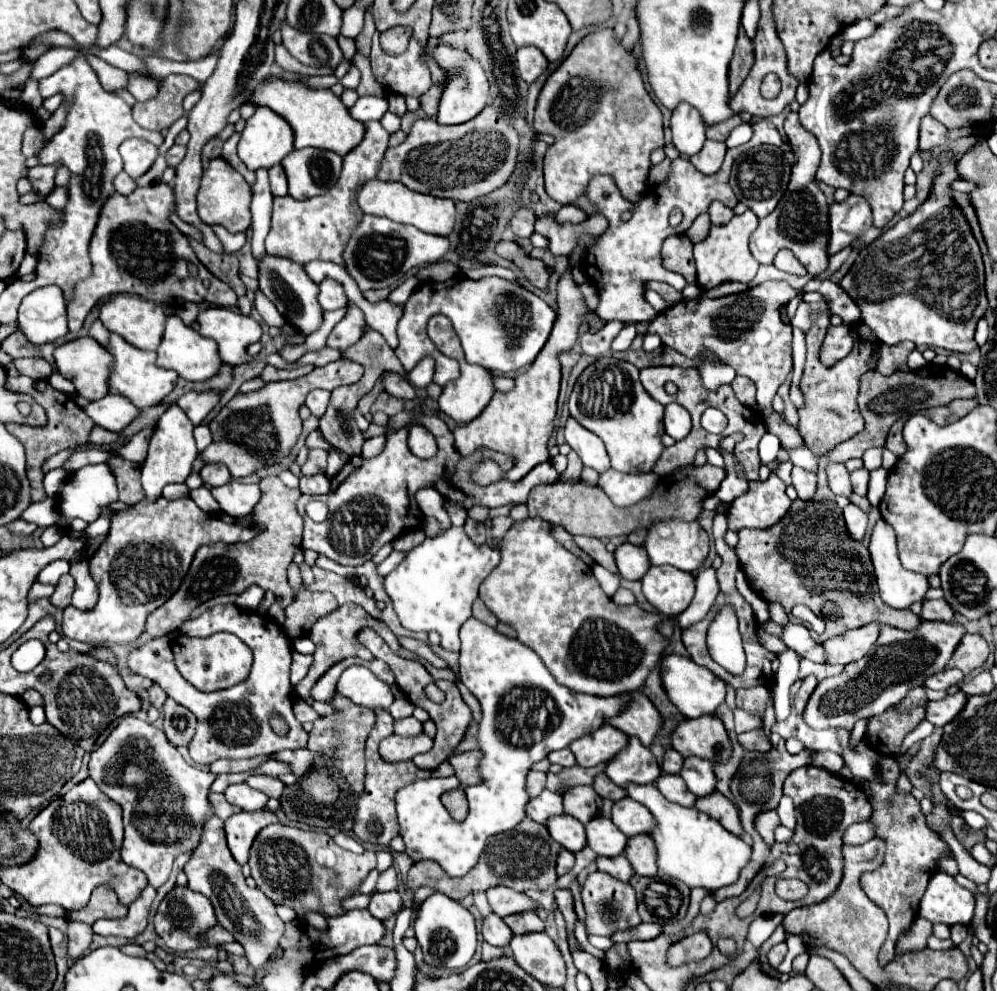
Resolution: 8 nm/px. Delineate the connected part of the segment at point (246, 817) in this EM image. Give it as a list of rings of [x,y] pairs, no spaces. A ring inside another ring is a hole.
[[[262,808],[256,812],[242,810],[242,812],[232,814],[224,822],[228,848],[240,866],[244,866],[248,862],[248,852],[250,852],[250,846],[252,846],[256,834],[268,824],[280,824],[278,816],[268,808]]]

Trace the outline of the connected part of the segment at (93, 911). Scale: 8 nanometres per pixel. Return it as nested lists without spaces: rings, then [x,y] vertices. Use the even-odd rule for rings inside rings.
[[[104,884],[92,892],[92,898],[84,910],[70,912],[68,918],[86,922],[86,924],[94,924],[100,918],[124,918],[126,914],[128,914],[128,908],[122,906],[118,902],[118,898],[112,896],[112,888],[108,884]]]

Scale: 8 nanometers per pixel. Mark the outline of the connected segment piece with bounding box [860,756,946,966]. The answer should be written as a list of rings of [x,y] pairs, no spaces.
[[[882,756],[880,768],[882,768],[882,776],[870,782],[870,790],[874,792],[874,802],[876,802],[872,820],[876,824],[876,836],[886,840],[886,856],[878,870],[864,872],[860,876],[860,886],[866,892],[866,896],[886,912],[890,922],[888,938],[880,948],[880,956],[878,956],[880,966],[886,966],[895,956],[898,936],[916,918],[920,896],[924,894],[930,876],[934,874],[936,862],[944,854],[946,844],[936,832],[928,828],[926,818],[920,810],[920,802],[912,794],[896,794],[896,780],[900,776],[900,768],[896,760]]]

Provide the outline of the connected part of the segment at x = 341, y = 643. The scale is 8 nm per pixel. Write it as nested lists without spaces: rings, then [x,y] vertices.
[[[342,604],[342,606],[338,606],[334,612],[330,612],[330,614],[326,614],[326,616],[322,616],[320,620],[316,620],[316,624],[312,626],[312,630],[310,630],[310,634],[308,634],[308,638],[316,644],[316,652],[314,652],[314,662],[312,662],[312,666],[310,666],[310,672],[306,674],[306,678],[296,686],[296,694],[302,698],[302,700],[308,700],[310,698],[310,690],[314,688],[314,684],[316,684],[316,680],[320,680],[320,676],[324,676],[324,672],[328,672],[328,668],[332,668],[334,664],[338,664],[340,660],[344,660],[344,658],[350,658],[350,656],[356,656],[356,658],[362,658],[362,660],[372,660],[372,654],[362,646],[362,644],[358,644],[356,642],[356,632],[360,632],[362,628],[366,628],[366,626],[372,626],[384,640],[386,640],[386,644],[392,648],[392,652],[396,652],[398,656],[402,656],[402,658],[410,658],[410,660],[418,660],[418,662],[422,662],[424,666],[426,666],[426,670],[438,680],[438,678],[444,678],[444,680],[454,680],[454,672],[450,670],[450,668],[434,668],[432,664],[428,664],[424,658],[420,658],[420,656],[416,656],[416,654],[412,654],[412,652],[408,652],[406,648],[402,648],[400,646],[400,642],[398,642],[398,638],[392,634],[392,630],[384,624],[384,622],[380,622],[380,620],[376,620],[376,618],[372,618],[364,608],[360,608],[358,604]]]

